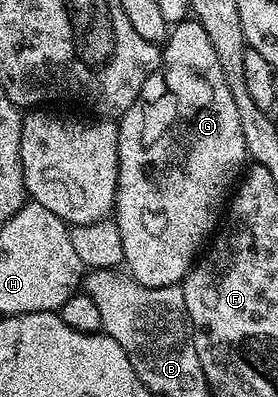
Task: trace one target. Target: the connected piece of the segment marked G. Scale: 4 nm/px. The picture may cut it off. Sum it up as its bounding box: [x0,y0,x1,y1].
[114,21,246,287]

